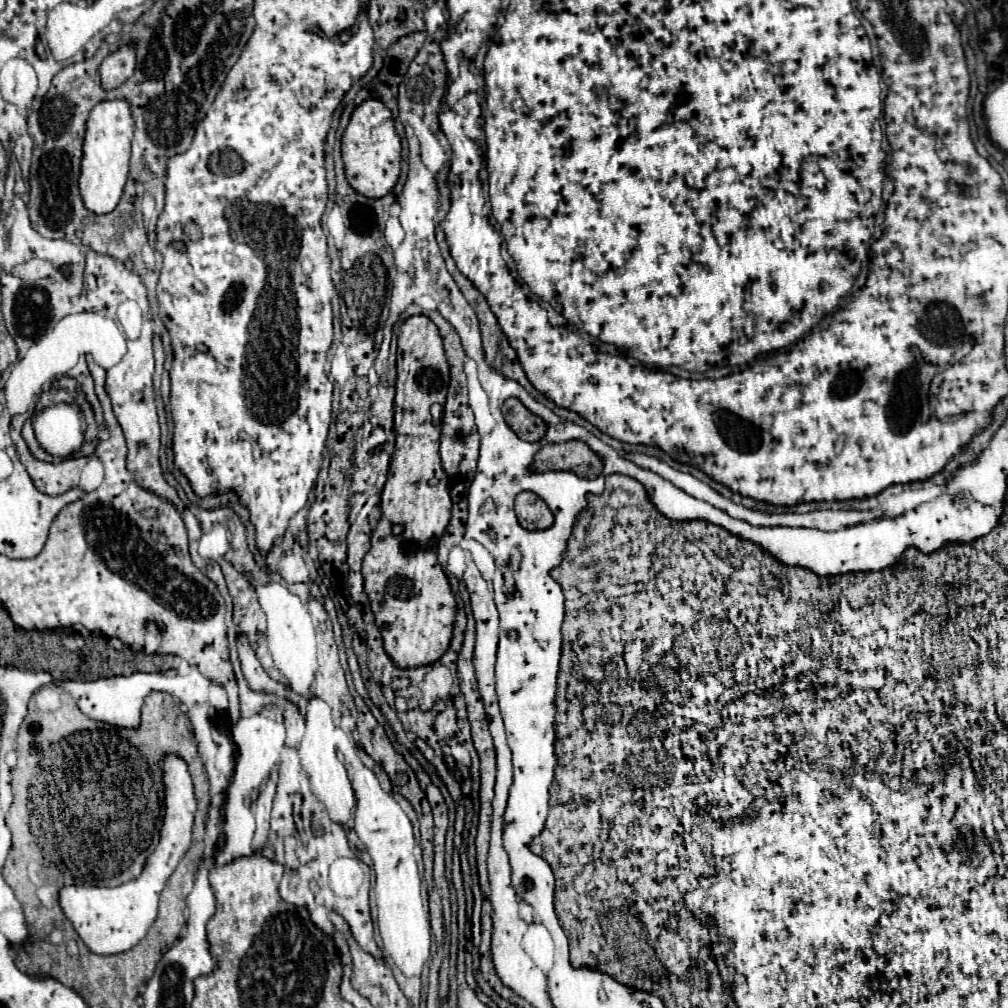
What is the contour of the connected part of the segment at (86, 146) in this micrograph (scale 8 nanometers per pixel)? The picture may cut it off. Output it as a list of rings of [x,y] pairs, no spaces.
[[[103,101],[95,105],[89,113],[85,141],[83,141],[79,193],[81,193],[83,205],[97,215],[111,213],[121,199],[127,173],[129,173],[133,129],[135,129],[135,123],[133,123],[127,101]]]

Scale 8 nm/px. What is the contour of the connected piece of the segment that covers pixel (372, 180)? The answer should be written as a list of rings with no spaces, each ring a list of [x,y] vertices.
[[[367,99],[353,111],[343,135],[341,151],[347,181],[357,193],[371,199],[379,199],[391,193],[401,173],[401,139],[395,133],[391,111],[379,99]]]

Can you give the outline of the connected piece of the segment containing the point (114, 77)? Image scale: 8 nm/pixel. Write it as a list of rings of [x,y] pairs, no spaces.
[[[125,45],[115,53],[107,55],[99,65],[101,87],[111,91],[125,83],[133,75],[133,71],[135,71],[135,49],[131,45]]]

